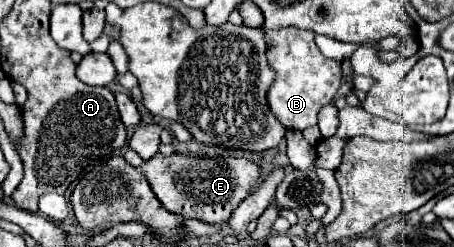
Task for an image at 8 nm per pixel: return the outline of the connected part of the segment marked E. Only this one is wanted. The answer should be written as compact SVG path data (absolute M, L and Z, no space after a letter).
M155 154L151 160L144 161L139 166L139 170L149 180L153 194L157 196L157 200L161 202L165 210L183 218L209 218L209 224L225 222L231 216L231 212L239 206L239 202L249 196L249 192L255 188L257 178L259 178L259 166L245 158L209 160L209 158L191 158L191 156L181 156L181 154L171 154L171 156Z

